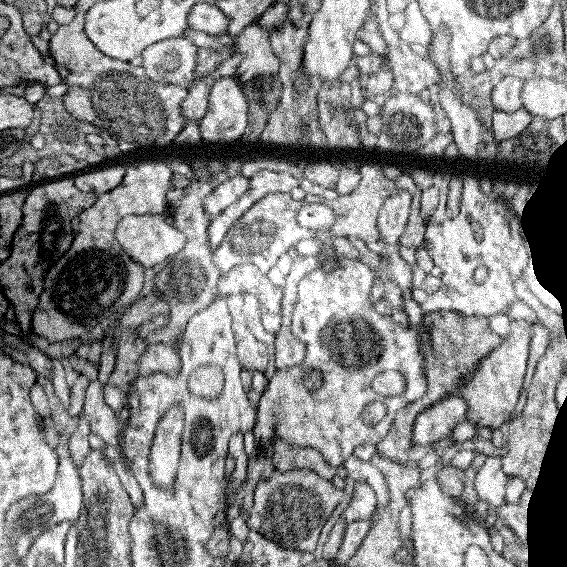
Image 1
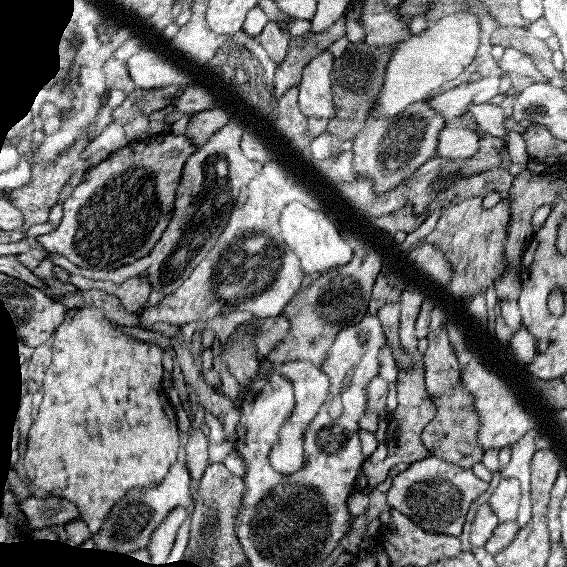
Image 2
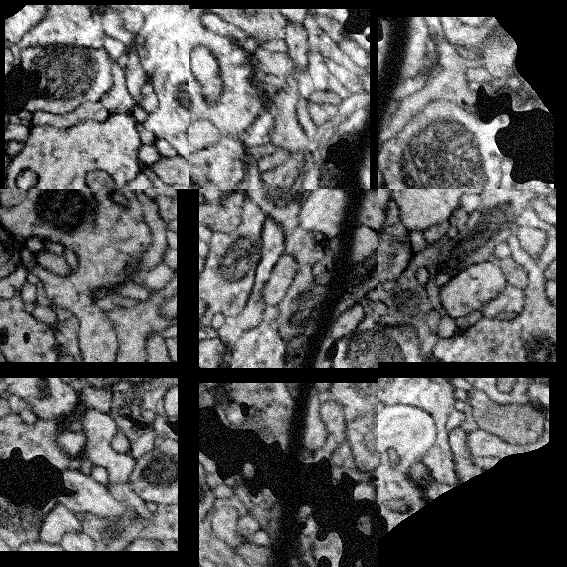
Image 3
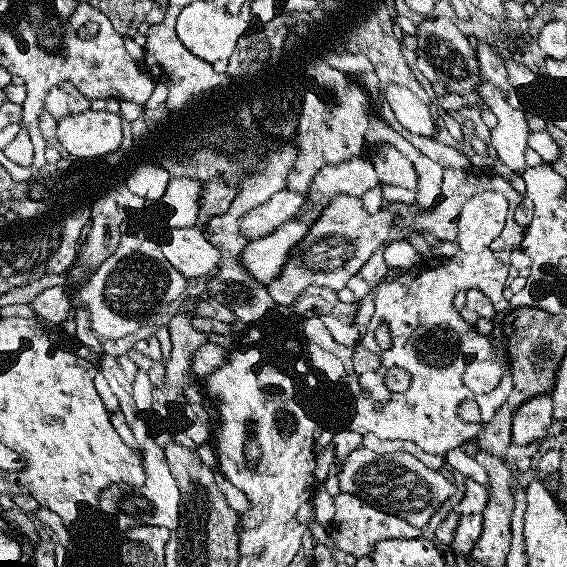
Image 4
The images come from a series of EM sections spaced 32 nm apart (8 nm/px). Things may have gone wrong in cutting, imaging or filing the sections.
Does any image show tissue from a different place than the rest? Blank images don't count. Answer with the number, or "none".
none

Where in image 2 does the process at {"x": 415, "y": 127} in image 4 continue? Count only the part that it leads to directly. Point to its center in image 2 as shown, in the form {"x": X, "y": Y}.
{"x": 457, "y": 143}

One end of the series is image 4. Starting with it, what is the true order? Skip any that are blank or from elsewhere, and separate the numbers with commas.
4, 3, 1, 2

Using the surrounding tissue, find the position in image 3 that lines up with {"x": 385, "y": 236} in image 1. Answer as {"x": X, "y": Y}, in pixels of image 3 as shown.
{"x": 95, "y": 321}

